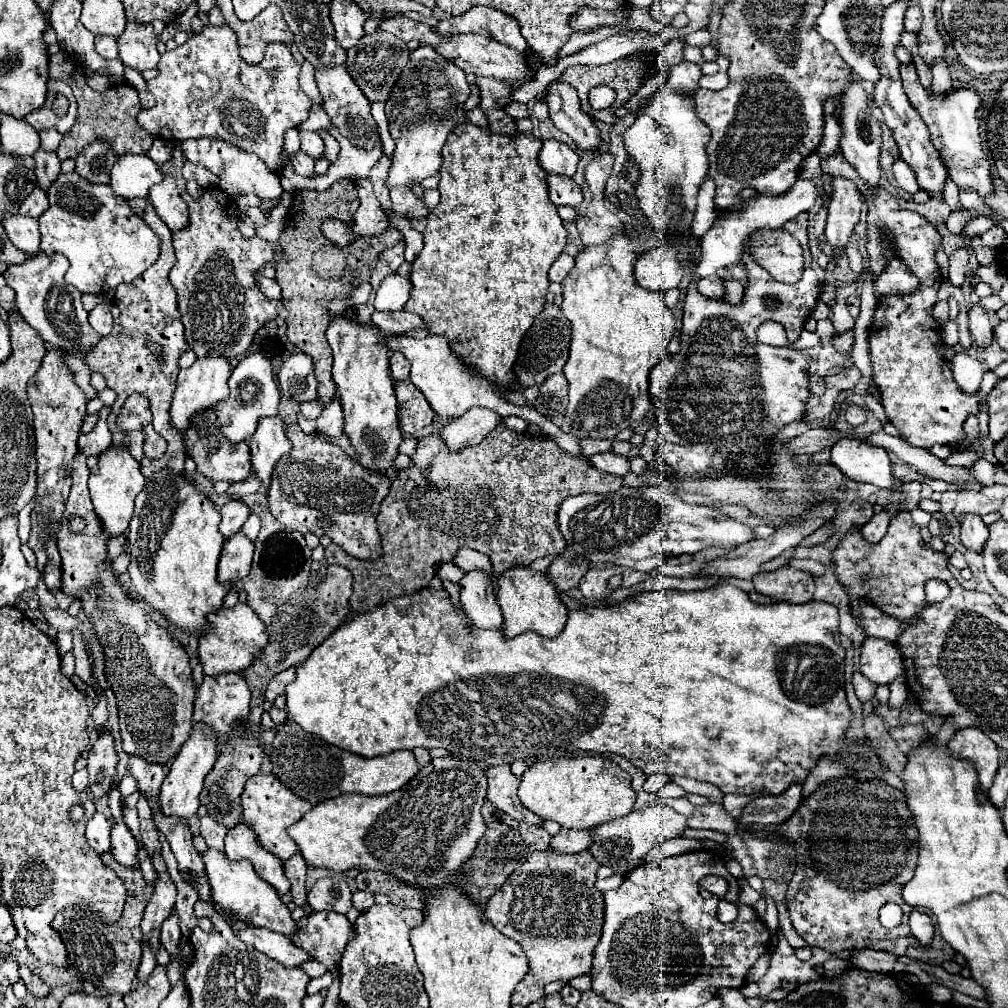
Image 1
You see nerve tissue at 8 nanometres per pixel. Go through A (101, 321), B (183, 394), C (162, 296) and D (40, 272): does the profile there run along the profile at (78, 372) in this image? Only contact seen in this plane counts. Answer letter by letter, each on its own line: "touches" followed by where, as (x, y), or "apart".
A: apart
B: apart
C: touches (85, 365)
D: touches (74, 353)

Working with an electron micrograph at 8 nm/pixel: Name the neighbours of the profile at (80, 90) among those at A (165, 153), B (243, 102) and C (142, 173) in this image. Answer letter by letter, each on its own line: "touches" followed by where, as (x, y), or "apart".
A: touches (151, 145)
B: touches (141, 125)
C: touches (133, 154)

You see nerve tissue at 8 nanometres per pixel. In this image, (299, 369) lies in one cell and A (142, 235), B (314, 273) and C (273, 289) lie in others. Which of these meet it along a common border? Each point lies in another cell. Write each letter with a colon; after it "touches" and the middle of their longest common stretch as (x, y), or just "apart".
A: apart
B: touches (313, 370)
C: apart

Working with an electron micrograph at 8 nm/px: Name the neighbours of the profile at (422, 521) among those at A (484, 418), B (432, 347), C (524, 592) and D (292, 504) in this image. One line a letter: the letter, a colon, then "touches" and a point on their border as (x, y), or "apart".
A: touches (469, 445)
B: touches (562, 448)
C: touches (514, 566)
D: touches (377, 530)

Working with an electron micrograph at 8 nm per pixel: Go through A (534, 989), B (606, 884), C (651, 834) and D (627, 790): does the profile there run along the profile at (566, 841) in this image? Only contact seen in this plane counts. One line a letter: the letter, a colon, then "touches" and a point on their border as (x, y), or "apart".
A: touches (568, 851)
B: apart
C: touches (592, 839)
D: touches (576, 829)

